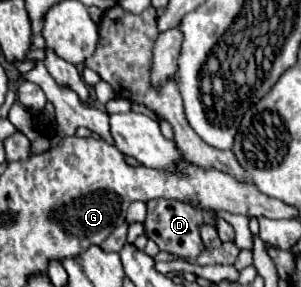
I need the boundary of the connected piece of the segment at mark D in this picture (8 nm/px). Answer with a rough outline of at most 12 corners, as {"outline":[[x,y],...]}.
{"outline":[[174,200],[148,202],[146,236],[160,250],[195,258],[200,228],[218,214]]}

